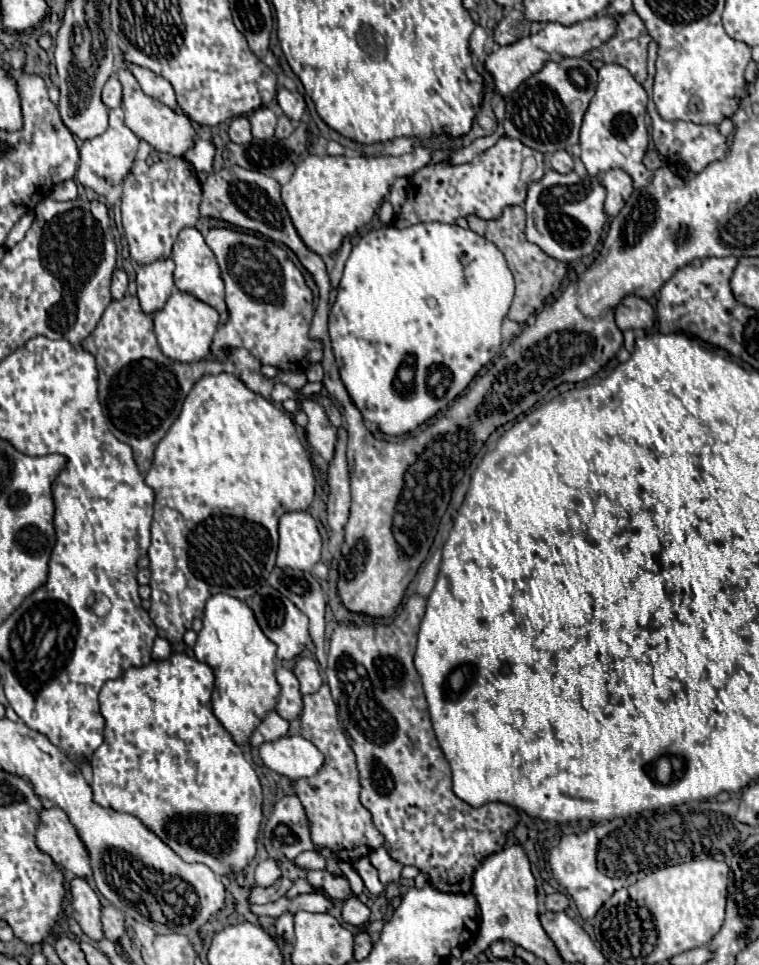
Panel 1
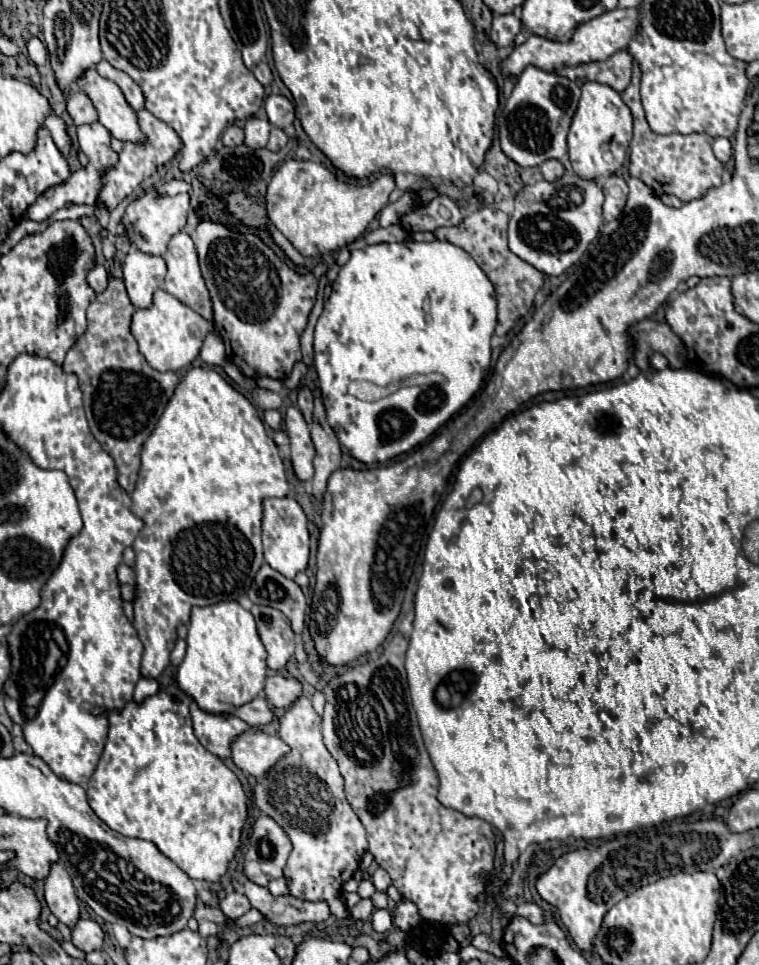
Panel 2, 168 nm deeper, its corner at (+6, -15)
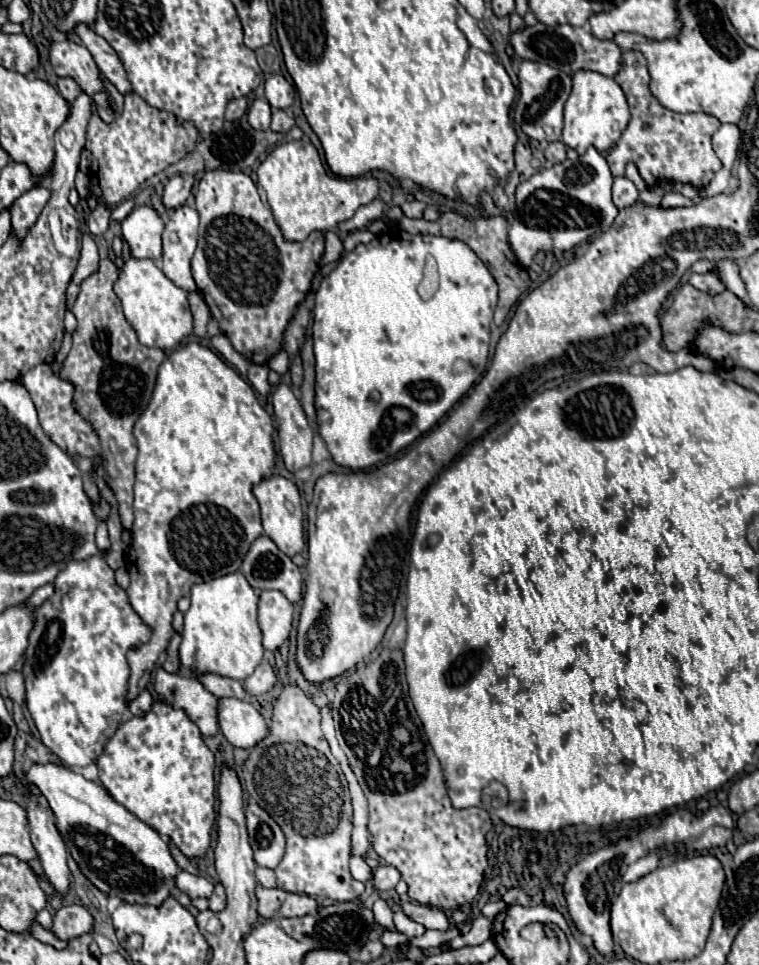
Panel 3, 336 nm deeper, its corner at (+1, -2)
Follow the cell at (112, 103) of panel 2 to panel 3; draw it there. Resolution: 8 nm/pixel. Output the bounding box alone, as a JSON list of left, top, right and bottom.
[49,40,109,110]

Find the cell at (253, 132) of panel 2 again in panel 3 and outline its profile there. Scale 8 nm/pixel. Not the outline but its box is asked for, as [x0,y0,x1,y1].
[247,98,271,130]

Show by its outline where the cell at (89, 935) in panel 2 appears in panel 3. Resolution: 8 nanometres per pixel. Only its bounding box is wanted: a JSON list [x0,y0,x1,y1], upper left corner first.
[51,906,93,940]

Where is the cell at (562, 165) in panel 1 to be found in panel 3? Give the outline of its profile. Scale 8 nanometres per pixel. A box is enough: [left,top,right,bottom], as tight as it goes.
[545,142,567,164]

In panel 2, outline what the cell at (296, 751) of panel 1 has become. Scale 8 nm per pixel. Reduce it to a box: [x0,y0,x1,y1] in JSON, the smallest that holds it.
[232,729,290,777]

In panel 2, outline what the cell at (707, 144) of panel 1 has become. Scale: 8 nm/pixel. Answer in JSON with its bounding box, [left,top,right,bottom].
[622,63,724,201]

